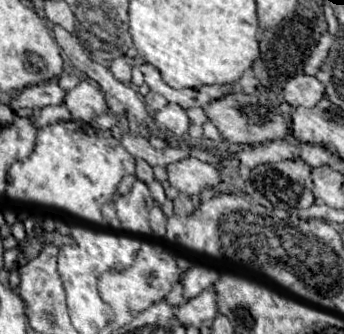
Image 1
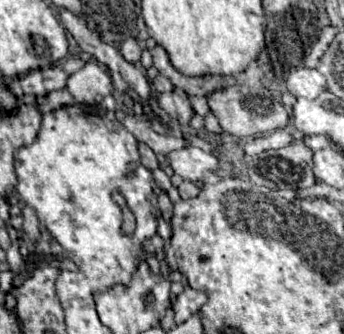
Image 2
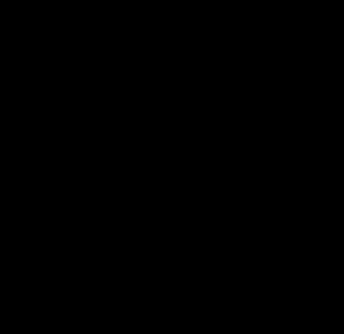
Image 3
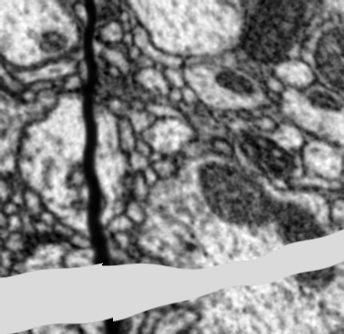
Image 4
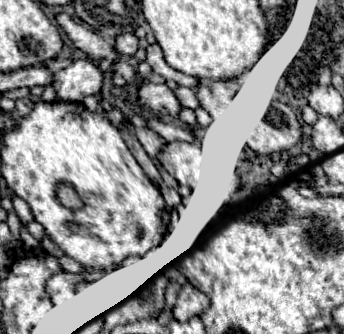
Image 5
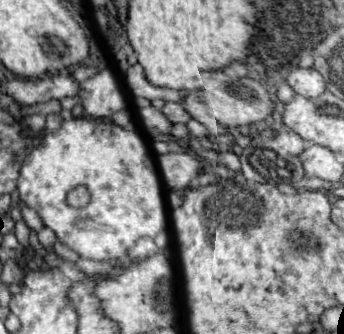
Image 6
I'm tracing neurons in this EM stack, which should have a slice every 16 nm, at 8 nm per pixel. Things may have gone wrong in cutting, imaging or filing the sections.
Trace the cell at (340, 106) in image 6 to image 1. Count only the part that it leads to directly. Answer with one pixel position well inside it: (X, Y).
(327, 123)

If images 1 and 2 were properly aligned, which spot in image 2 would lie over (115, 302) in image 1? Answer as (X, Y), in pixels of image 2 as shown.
(116, 324)

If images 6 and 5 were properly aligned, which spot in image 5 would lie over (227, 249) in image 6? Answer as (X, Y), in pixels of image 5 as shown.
(249, 241)

